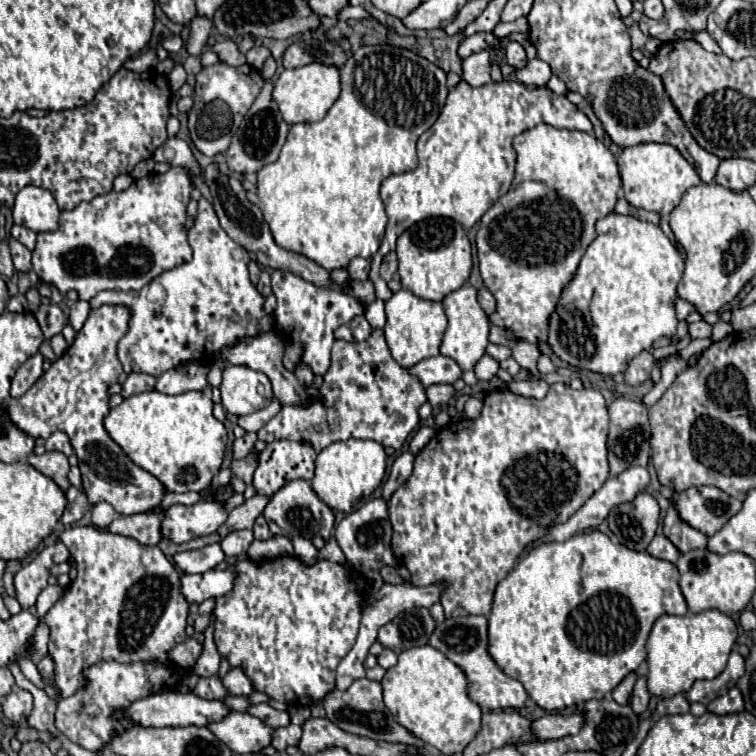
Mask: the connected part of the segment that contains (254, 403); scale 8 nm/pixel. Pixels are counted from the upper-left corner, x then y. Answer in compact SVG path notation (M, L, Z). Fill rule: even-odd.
M228 365L222 373L222 405L232 415L248 415L272 399L272 387L262 371L244 365Z

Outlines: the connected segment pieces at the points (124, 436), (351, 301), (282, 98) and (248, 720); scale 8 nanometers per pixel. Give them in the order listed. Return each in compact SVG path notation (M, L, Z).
M146 391L124 399L104 417L108 435L142 469L160 479L168 491L202 491L220 471L228 443L226 427L212 415L212 399L204 391L164 395Z
M272 271L272 291L278 299L276 305L276 325L286 339L296 341L304 347L302 361L312 367L316 375L324 375L330 365L330 349L334 343L334 331L348 323L350 319L364 315L364 305L352 297L350 293L342 289L332 287L318 287L314 283L308 283L306 279L300 279L300 275L284 277L286 271Z
M320 61L308 63L296 69L284 69L274 83L274 99L280 107L280 113L286 123L304 123L304 121L320 121L326 111L340 97L340 67L326 65Z
M230 711L220 723L208 725L208 729L234 753L260 753L274 737L274 729L268 723L238 711Z

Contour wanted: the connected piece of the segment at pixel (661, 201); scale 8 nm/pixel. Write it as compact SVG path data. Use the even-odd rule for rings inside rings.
M640 143L634 147L626 147L616 161L626 201L634 207L656 211L662 217L668 217L672 213L686 189L702 183L696 169L680 155L680 151L666 143Z

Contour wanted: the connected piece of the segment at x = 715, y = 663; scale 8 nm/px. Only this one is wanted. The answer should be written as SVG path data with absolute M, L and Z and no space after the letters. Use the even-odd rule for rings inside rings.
M716 609L696 615L662 615L648 637L648 691L658 697L674 697L690 691L698 679L714 679L726 667L728 655L738 637L738 623Z

